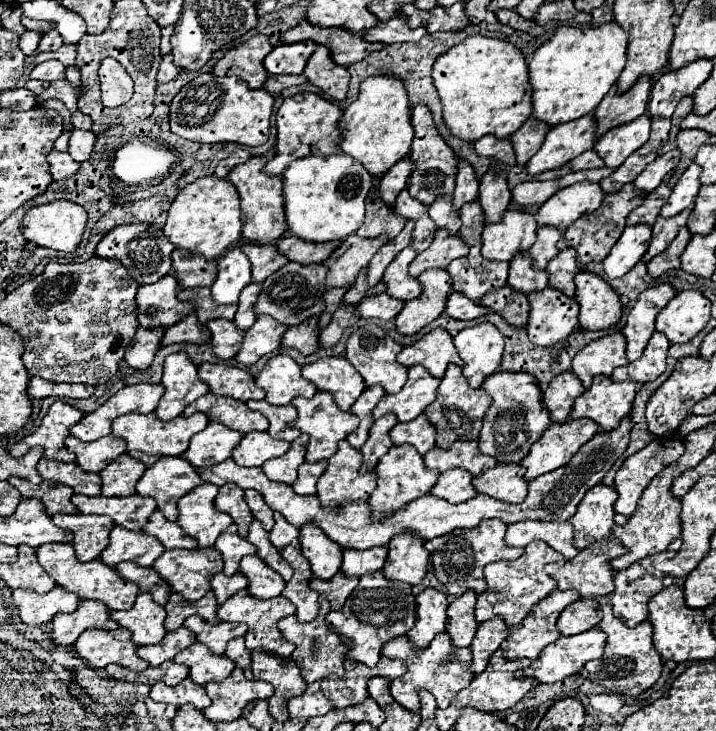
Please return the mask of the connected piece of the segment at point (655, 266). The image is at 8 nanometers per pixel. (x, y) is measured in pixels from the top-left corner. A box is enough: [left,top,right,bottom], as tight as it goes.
[647,228,691,278]

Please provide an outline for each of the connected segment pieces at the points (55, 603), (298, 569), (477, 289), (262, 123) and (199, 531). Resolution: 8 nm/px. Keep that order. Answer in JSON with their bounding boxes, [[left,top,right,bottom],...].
[[11,586,79,626],[281,548,319,622],[447,260,509,302],[171,74,273,146],[177,482,233,548]]

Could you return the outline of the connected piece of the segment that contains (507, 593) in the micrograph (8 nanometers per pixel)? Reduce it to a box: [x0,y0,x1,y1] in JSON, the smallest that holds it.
[475,540,555,626]

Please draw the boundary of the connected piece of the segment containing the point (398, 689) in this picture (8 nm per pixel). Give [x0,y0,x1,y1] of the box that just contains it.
[381,632,473,712]

